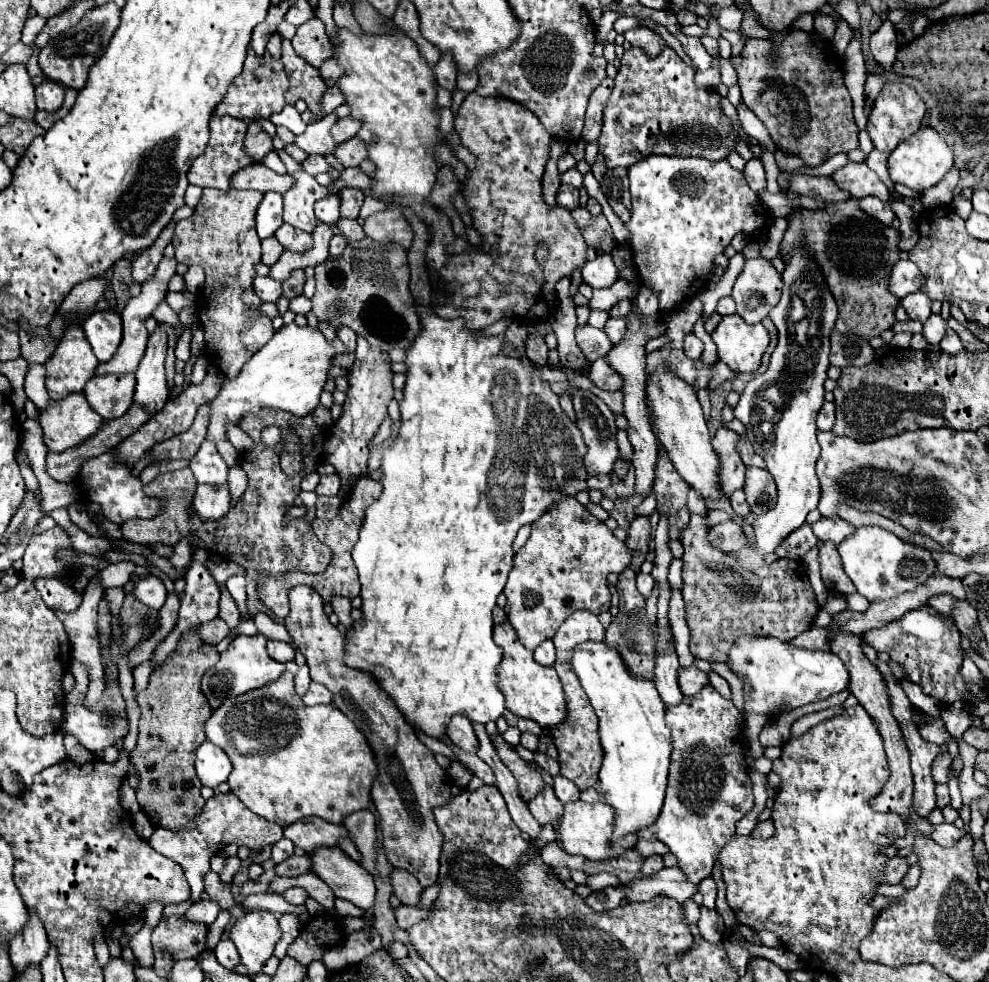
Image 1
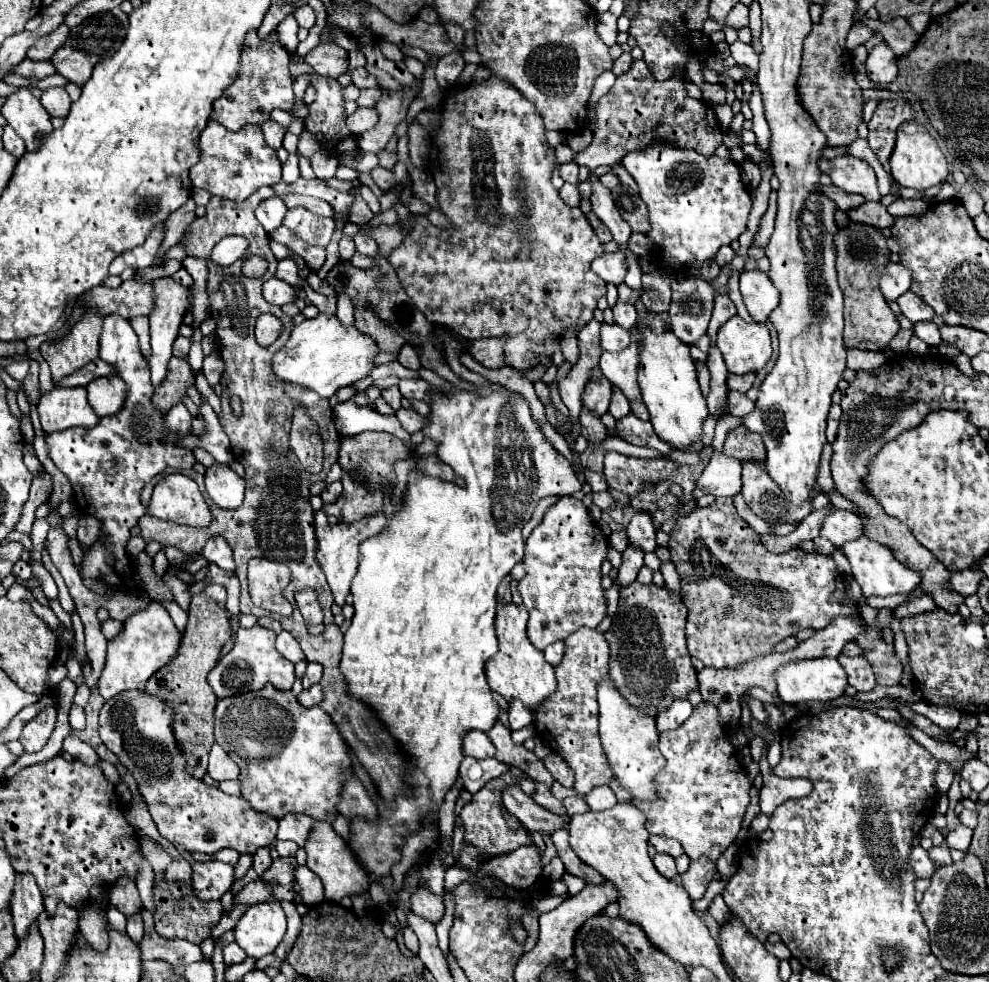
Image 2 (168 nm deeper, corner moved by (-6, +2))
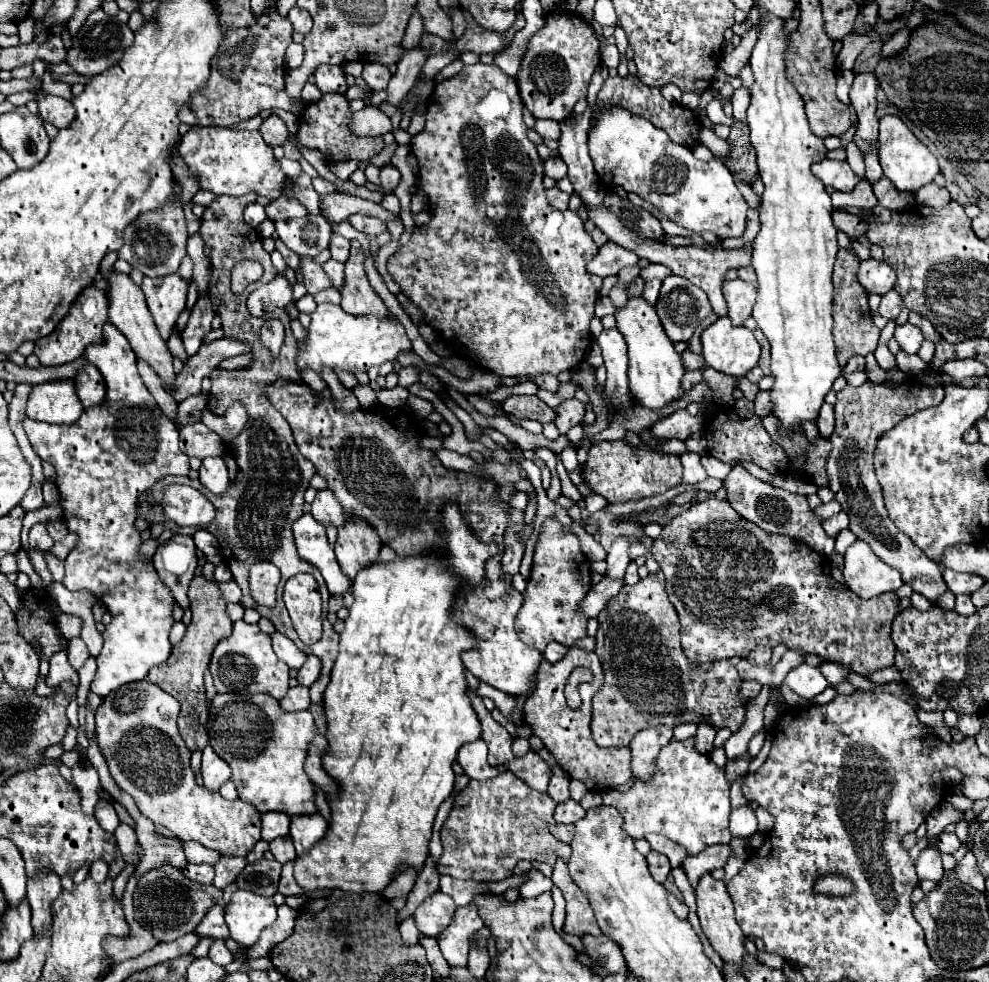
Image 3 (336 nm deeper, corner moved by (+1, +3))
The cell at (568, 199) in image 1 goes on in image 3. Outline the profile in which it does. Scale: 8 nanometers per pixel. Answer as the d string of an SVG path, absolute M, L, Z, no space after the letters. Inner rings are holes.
M550 188L548 192L546 192L546 198L548 198L548 202L550 202L550 206L554 206L554 208L558 208L558 210L566 210L568 208L568 194L564 194L560 188Z

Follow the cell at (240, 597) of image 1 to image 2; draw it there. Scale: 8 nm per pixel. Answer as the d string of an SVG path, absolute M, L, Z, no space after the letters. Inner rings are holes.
M213 537L211 541L205 543L203 547L203 557L209 561L209 563L215 563L223 569L231 569L235 571L235 563L233 563L233 557L231 557L231 547L225 543L225 539L221 537Z

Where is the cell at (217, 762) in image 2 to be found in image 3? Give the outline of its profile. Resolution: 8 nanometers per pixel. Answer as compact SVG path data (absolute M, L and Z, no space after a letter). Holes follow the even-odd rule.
M206 746L202 752L202 778L208 790L218 790L230 780L230 766L212 750L212 746Z

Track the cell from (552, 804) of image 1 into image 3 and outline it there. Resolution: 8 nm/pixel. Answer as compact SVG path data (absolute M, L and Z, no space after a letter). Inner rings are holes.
M558 858L556 864L554 864L552 880L562 890L564 898L566 898L564 930L568 934L578 934L578 936L582 936L582 934L598 936L600 926L596 922L596 916L594 916L594 910L590 906L590 900L582 890L578 890L576 882L572 882L572 878L568 874L568 866L566 866L566 862L562 858Z

